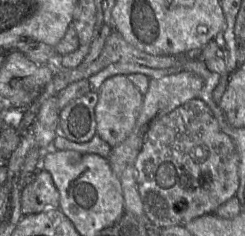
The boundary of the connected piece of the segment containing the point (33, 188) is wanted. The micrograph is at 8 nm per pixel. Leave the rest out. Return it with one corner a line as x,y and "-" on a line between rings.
48,171
39,172
34,182
22,190
21,210
23,216
57,210
59,206
60,194

